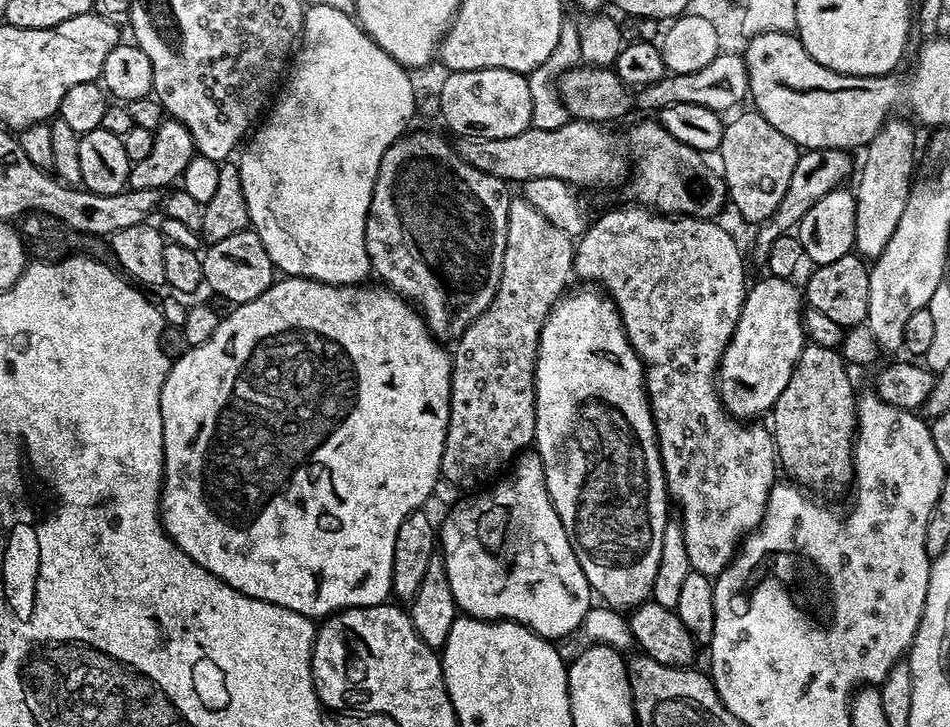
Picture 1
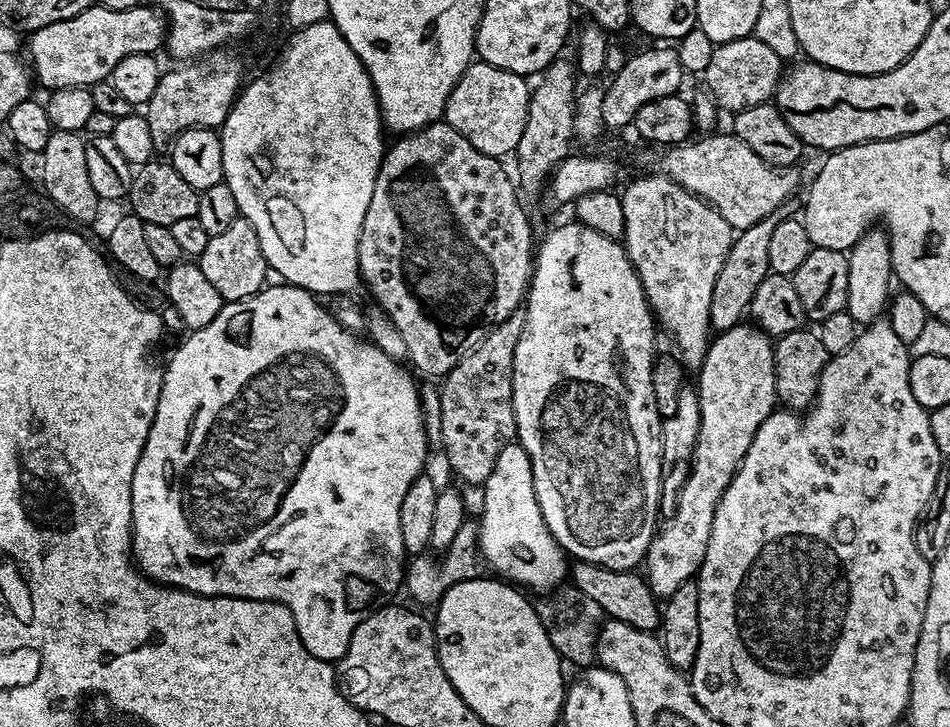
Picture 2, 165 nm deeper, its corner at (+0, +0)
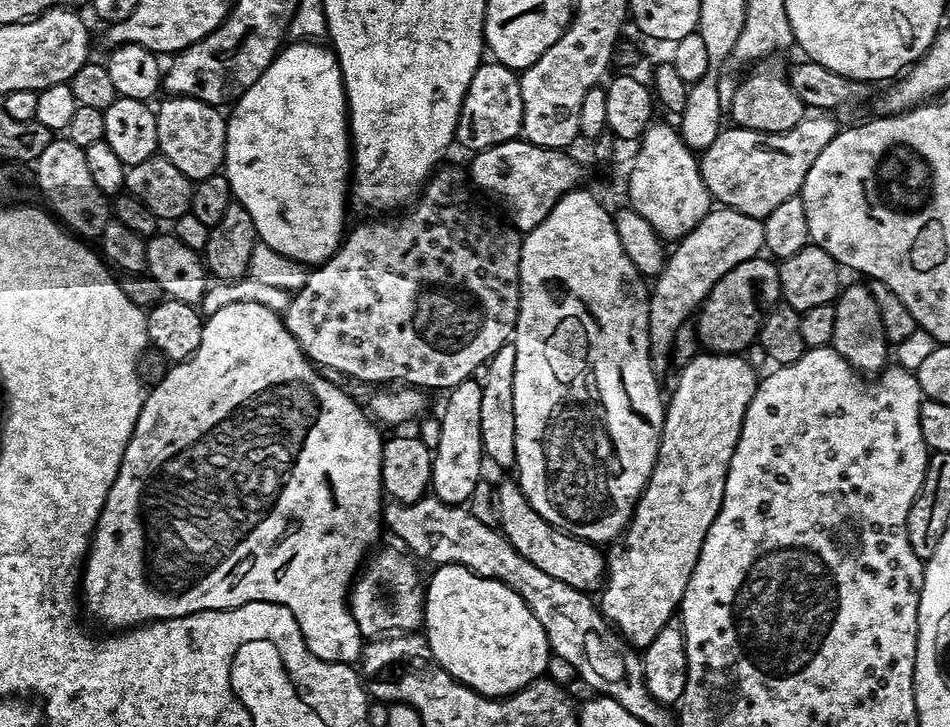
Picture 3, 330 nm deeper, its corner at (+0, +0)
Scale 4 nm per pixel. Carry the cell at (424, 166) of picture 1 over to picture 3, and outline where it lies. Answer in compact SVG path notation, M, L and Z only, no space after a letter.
M437 167L436 171L429 176L428 183L415 197L414 203L407 209L409 212L405 216L400 216L397 220L372 220L369 224L358 225L353 232L351 229L343 237L340 247L331 258L313 267L305 275L303 286L291 293L289 300L292 301L289 302L288 309L283 309L282 312L284 325L286 330L290 330L294 342L298 342L298 346L308 355L313 364L329 373L341 372L352 380L361 380L364 384L376 384L372 386L388 386L393 382L399 382L401 385L421 390L429 390L428 388L449 390L458 386L463 380L475 377L487 365L490 357L498 354L500 347L513 339L520 309L521 233L517 232L511 223L503 219L495 220L486 209L476 205L465 169L463 172L460 168L444 167Z

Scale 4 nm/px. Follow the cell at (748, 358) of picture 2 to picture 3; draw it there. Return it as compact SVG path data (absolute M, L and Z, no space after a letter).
M701 351L679 372L680 377L672 388L672 397L669 395L666 400L654 470L638 498L627 528L607 549L606 583L598 593L598 607L604 613L605 620L637 650L648 648L658 635L658 630L673 623L677 615L680 599L686 594L686 586L690 582L690 574L694 574L702 542L706 542L706 534L720 513L730 458L734 458L742 422L746 418L746 406L750 406L750 398L754 398L758 383L754 365L743 355L730 352Z

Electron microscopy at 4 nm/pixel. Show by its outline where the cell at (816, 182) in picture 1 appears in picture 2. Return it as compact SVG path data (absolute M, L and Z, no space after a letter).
M791 203L778 206L762 222L754 222L754 226L739 229L735 233L730 254L726 254L726 262L722 262L722 270L718 270L718 278L714 278L714 295L710 298L710 322L713 333L719 334L730 330L741 323L749 315L752 299L762 286L762 282L770 274L770 258L766 258L770 237L774 235L774 226L778 222L793 219Z

